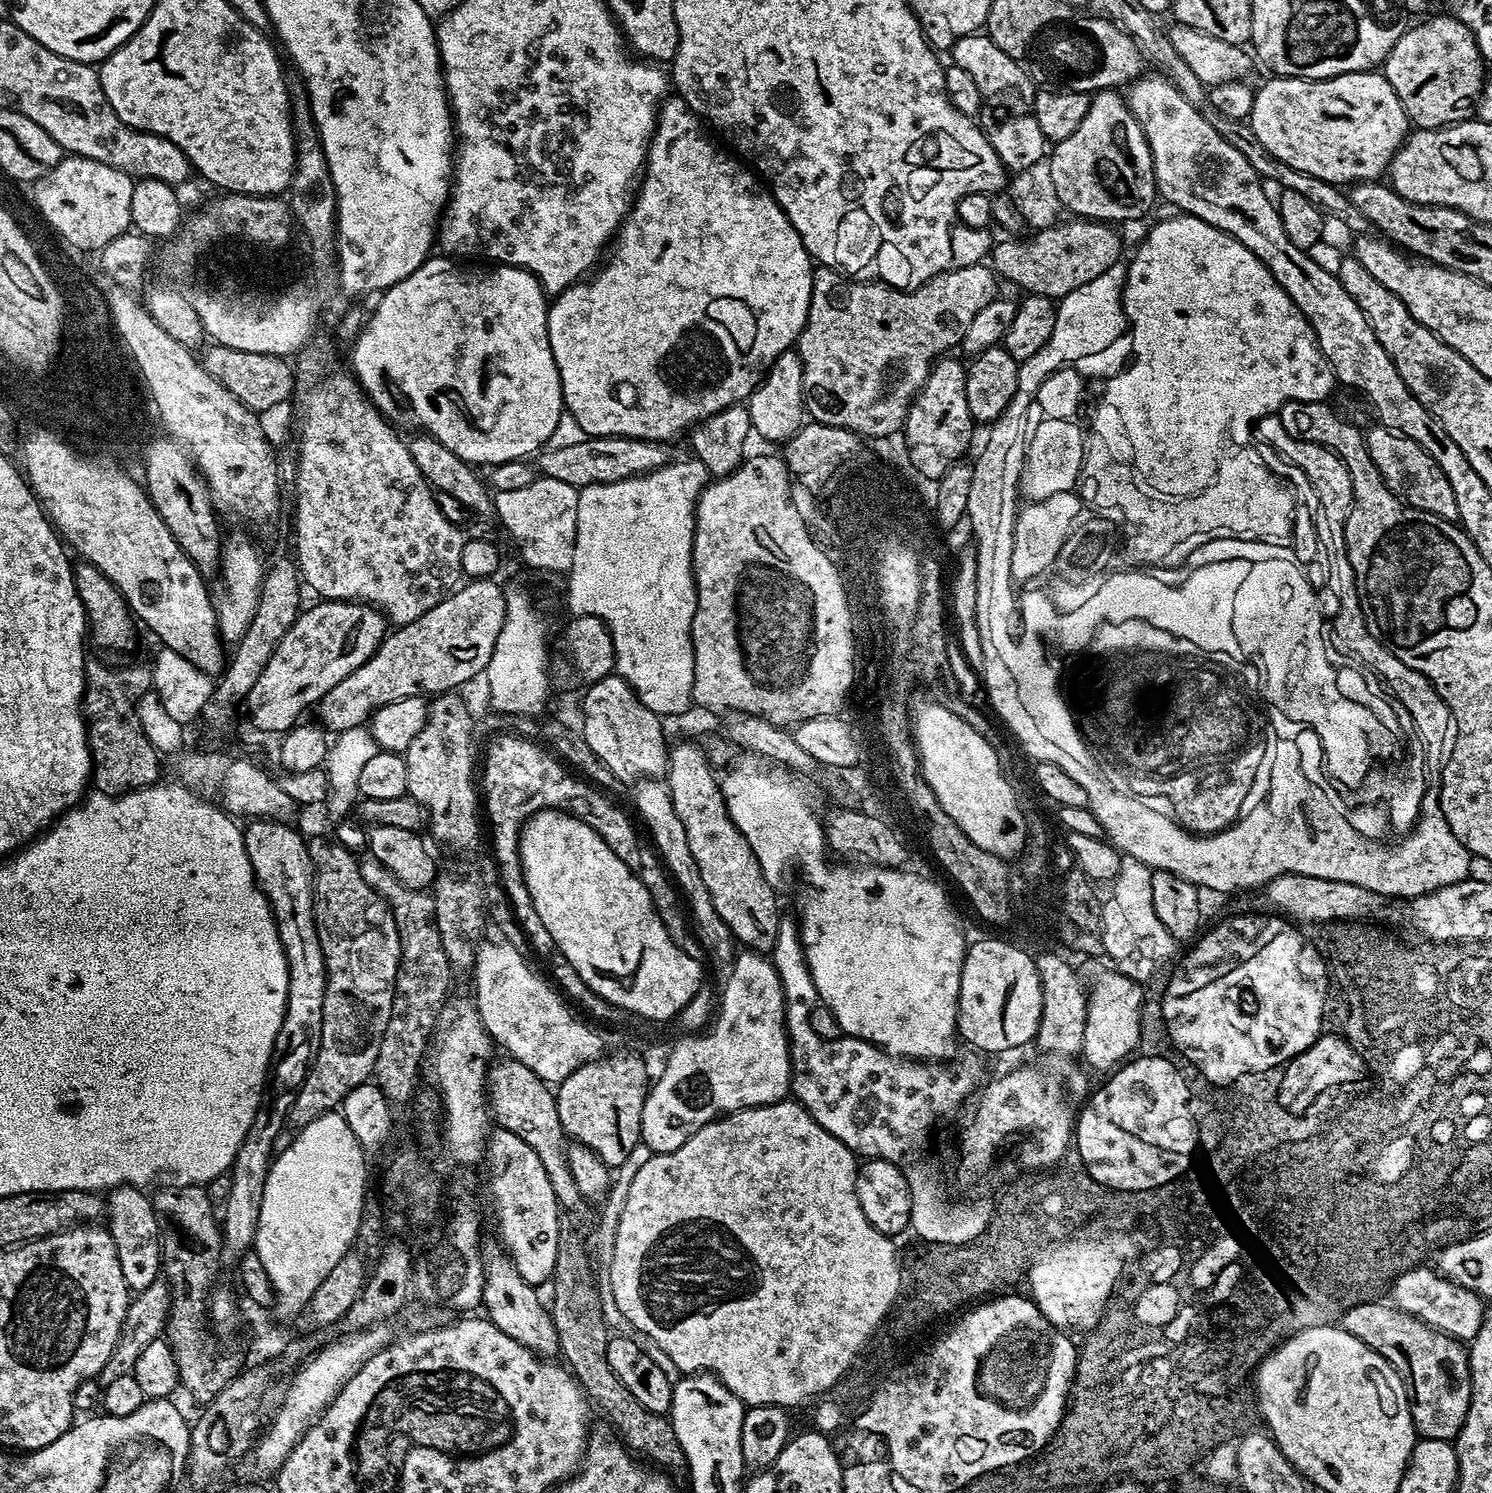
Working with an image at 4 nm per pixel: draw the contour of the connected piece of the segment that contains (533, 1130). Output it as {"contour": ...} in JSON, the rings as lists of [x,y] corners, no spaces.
{"contour":[[[504,1058],[497,1068],[496,1065],[489,1067],[487,1090],[491,1119],[495,1123],[497,1120],[500,1123],[497,1125],[503,1131],[518,1134],[518,1138],[522,1138],[526,1146],[530,1146],[530,1150],[534,1150],[534,1154],[542,1158],[542,1166],[546,1166],[546,1174],[550,1178],[557,1204],[565,1213],[582,1211],[586,1207],[586,1201],[570,1172],[564,1127],[558,1118],[553,1089],[522,1062]]]}

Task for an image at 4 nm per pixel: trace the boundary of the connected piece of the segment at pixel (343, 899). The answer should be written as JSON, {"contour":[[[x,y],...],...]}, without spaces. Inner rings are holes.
{"contour":[[[327,838],[311,841],[312,871],[314,873],[314,914],[316,929],[324,955],[324,965],[328,971],[326,994],[322,1006],[322,1034],[320,1049],[312,1062],[302,1086],[296,1091],[296,1097],[288,1107],[287,1126],[280,1131],[276,1139],[275,1151],[282,1153],[286,1146],[294,1142],[296,1132],[310,1126],[314,1118],[339,1109],[348,1094],[360,1084],[367,1084],[373,1079],[378,1062],[378,1046],[382,1046],[382,1036],[386,1026],[390,1026],[392,1003],[396,997],[396,975],[400,969],[400,935],[394,922],[394,914],[388,903],[362,878],[360,860],[353,849]]]}

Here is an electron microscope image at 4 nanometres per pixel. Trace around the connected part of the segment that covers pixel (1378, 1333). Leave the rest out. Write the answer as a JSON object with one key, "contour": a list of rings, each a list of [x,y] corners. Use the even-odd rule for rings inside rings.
{"contour":[[[1371,1302],[1350,1309],[1342,1326],[1354,1338],[1366,1342],[1400,1375],[1408,1393],[1408,1409],[1412,1425],[1425,1440],[1455,1441],[1468,1413],[1472,1397],[1472,1379],[1468,1373],[1465,1345],[1452,1336],[1432,1328],[1426,1322],[1406,1314],[1391,1303]]]}

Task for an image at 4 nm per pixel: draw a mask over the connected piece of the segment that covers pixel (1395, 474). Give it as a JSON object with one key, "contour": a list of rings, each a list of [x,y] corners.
{"contour":[[[1383,426],[1367,429],[1366,439],[1368,441],[1368,453],[1378,466],[1380,477],[1386,482],[1386,486],[1394,495],[1405,504],[1418,510],[1426,510],[1443,520],[1458,521],[1458,506],[1454,502],[1454,490],[1442,474],[1442,466],[1418,446],[1409,436],[1403,436],[1400,432],[1392,432]]]}

